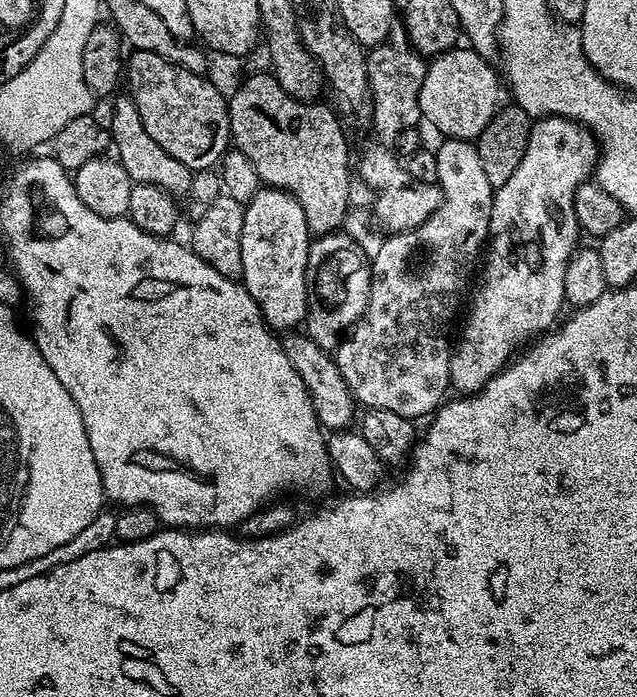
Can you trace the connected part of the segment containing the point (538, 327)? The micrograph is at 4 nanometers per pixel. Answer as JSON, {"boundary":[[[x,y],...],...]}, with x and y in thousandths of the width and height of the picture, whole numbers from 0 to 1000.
{"boundary":[[[857,166],[837,176],[826,221],[819,221],[813,244],[801,250],[801,257],[786,270],[777,271],[772,283],[774,301],[766,331],[772,373],[758,374],[760,397],[735,442],[722,489],[714,489],[710,502],[708,555],[714,561],[717,557],[717,564],[754,561],[769,539],[779,539],[797,527],[805,512],[818,504],[816,492],[827,482],[852,479],[874,463],[873,452],[878,451],[879,440],[887,440],[889,436],[889,382],[907,353],[904,343],[914,339],[911,320],[904,317],[901,284],[907,267],[931,251],[937,228],[939,202],[915,176],[893,172],[890,166]]]}

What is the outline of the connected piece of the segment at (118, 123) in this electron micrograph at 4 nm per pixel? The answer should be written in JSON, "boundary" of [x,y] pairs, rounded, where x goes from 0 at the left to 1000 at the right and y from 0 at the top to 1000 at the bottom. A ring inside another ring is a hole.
{"boundary":[[[188,136],[181,139],[182,151],[176,155],[173,201],[179,208],[179,218],[182,212],[181,222],[198,244],[198,250],[212,263],[250,264],[268,281],[294,283],[295,268],[305,251],[301,242],[286,238],[286,232],[279,232],[279,227],[267,227],[267,221],[261,221],[261,215],[254,215],[254,209],[248,209],[248,204],[242,204],[242,198],[235,198],[235,192],[229,192],[229,181],[223,181],[223,172],[217,169],[217,158],[207,142],[199,136]]]}

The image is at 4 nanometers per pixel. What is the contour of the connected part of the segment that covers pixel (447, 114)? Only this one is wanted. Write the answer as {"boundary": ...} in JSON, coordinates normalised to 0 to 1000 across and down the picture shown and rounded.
{"boundary":[[[722,67],[703,70],[673,88],[658,126],[658,158],[664,174],[694,189],[695,197],[744,201],[783,156],[785,121],[761,82],[739,67]]]}

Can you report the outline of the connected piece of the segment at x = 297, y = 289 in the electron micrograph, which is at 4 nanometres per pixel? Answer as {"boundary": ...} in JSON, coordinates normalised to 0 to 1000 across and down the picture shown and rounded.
{"boundary":[[[410,268],[407,275],[399,278],[396,287],[383,294],[383,317],[380,319],[380,406],[392,422],[392,428],[399,428],[399,433],[405,433],[405,445],[414,452],[414,459],[421,463],[421,469],[429,473],[438,473],[438,471],[465,473],[484,458],[484,400],[480,399],[480,387],[484,386],[485,349],[487,334],[480,319],[480,307],[474,307],[474,296],[468,296],[465,286],[446,274],[444,270]]]}

